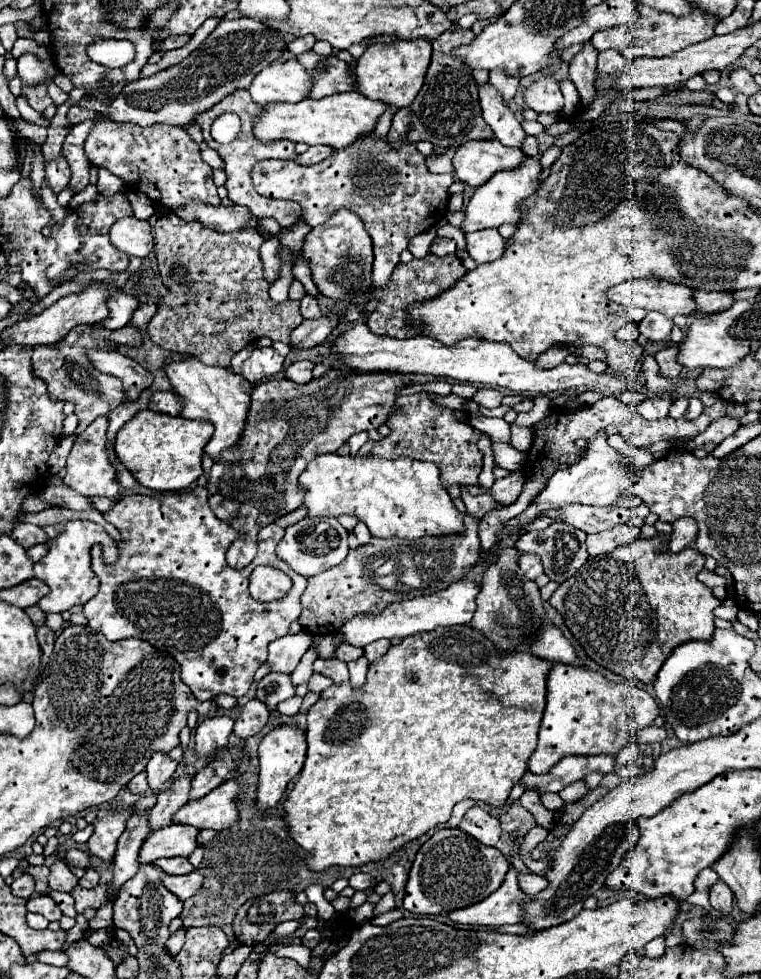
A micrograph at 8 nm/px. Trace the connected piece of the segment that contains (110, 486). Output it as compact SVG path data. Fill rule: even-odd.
M96 418L82 434L76 436L74 446L68 456L66 464L66 476L64 482L80 492L82 496L116 496L118 494L118 484L116 484L116 470L110 464L104 446L106 446L106 430L108 430L108 420L106 418Z

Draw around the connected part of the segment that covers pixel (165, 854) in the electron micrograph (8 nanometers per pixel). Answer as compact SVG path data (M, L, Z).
M164 826L144 840L140 848L140 864L150 864L160 858L174 858L174 856L190 856L196 848L198 830L192 826Z

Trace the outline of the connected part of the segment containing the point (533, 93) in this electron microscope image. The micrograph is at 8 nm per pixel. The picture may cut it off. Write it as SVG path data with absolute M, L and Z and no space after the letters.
M538 78L524 90L524 102L534 112L560 112L564 98L554 78Z

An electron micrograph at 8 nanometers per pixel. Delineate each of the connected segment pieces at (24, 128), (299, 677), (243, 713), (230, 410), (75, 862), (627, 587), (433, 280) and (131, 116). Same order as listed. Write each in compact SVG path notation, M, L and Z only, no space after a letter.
M16 120L16 126L18 126L18 132L30 140L30 142L36 142L36 144L44 144L46 142L46 134L48 134L48 128L46 126L36 126L36 124L28 124L24 120Z
M312 642L310 650L302 656L298 668L296 668L294 674L292 674L294 686L298 686L298 684L302 684L302 682L308 682L308 678L310 678L312 672L314 672L314 670L312 670L312 664L314 664L316 658L318 658L318 642Z
M250 700L248 704L242 706L236 722L234 722L234 736L238 738L250 738L254 734L258 734L264 724L268 722L270 714L266 710L266 706L262 702Z
M196 356L168 364L164 370L172 384L174 394L180 394L180 400L182 400L180 414L184 418L210 420L216 426L216 432L206 446L206 454L210 458L218 460L220 452L224 448L234 446L240 440L240 434L242 434L244 422L246 422L246 414L248 414L248 406L250 406L250 392L252 392L250 382L232 370L208 366L208 364L200 362Z
M78 848L68 850L66 860L70 862L70 866L78 866L78 868L88 868L90 866L90 854L84 852L84 850L78 850Z
M654 536L652 540L638 538L634 544L622 546L604 558L590 558L550 598L550 604L562 614L568 630L580 642L588 658L592 658L598 666L612 670L614 674L622 674L630 682L652 684L658 670L676 646L690 640L712 640L712 610L722 604L722 600L718 600L712 590L696 578L704 566L704 556L698 550L686 548L678 554L672 554L668 548L660 550L660 546L662 536Z
M428 254L428 256L420 258L420 260L414 258L408 264L400 262L396 266L396 270L392 272L388 284L382 286L382 288L374 288L372 290L372 298L378 300L378 306L372 312L372 316L368 318L366 326L370 328L370 332L374 332L378 336L390 336L390 338L416 336L418 334L418 328L406 326L406 308L408 308L408 304L422 302L422 300L428 300L428 298L438 296L440 292L448 290L454 282L458 282L464 274L466 274L466 268L462 266L462 262L458 260L456 254L442 256L442 258L438 258L434 254Z
M222 18L218 26L212 30L212 34L200 44L200 48L194 50L180 64L150 78L140 78L136 82L130 82L122 90L122 94L116 96L108 106L92 96L82 98L80 106L104 114L114 122L128 122L142 128L154 124L184 127L193 122L198 114L208 112L214 104L218 104L234 90L248 90L252 78L260 70L276 62L284 54L290 42L292 42L290 36L270 30L258 20Z

